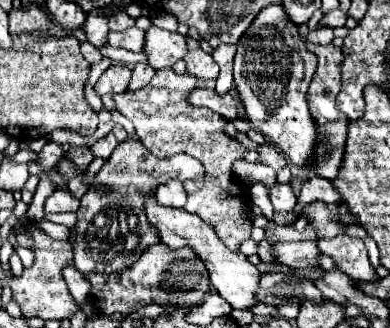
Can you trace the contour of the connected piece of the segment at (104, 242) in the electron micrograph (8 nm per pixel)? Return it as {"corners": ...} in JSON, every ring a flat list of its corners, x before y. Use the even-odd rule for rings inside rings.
{"corners":[[125,140,115,148,107,164,97,174,99,184,111,186,111,194,103,194,97,190,87,190,79,202,77,224,75,224,75,268,87,276,91,272,109,274,123,272,123,268,131,268,135,260,151,246,159,244,159,236,155,228,149,226,147,216,143,212,143,202,147,192,155,192,159,184,167,180,201,180,203,164,187,154,169,156,169,160,157,160,139,140]]}

